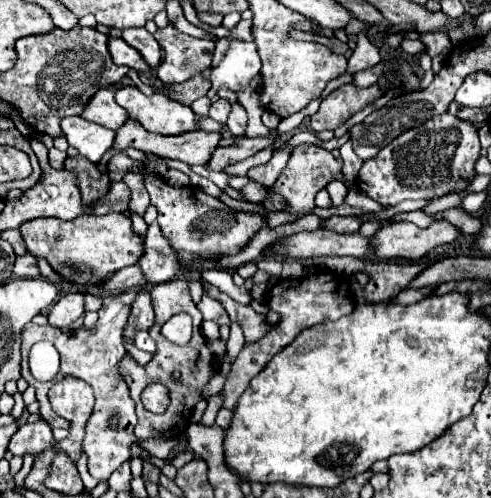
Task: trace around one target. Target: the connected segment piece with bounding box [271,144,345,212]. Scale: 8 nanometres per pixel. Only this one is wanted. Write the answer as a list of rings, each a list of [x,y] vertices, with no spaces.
[[[301,144],[293,150],[287,166],[283,168],[283,172],[279,174],[277,182],[271,186],[273,192],[281,194],[287,202],[289,202],[289,208],[291,212],[309,212],[315,208],[313,200],[315,200],[315,194],[323,188],[327,188],[327,184],[331,180],[343,180],[345,182],[345,176],[341,172],[343,168],[343,160],[341,158],[335,158],[331,152],[319,148],[319,146],[311,146],[311,144]]]

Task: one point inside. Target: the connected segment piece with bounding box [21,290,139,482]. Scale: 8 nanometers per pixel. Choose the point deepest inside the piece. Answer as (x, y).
(93, 354)

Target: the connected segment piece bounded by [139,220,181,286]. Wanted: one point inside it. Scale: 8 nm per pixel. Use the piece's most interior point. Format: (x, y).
(159, 262)

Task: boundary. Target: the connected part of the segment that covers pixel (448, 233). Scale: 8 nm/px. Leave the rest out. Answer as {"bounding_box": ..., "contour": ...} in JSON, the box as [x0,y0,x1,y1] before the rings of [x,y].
{"bounding_box":[373,220,461,260],"contour":[[[439,220],[427,228],[419,228],[411,222],[395,222],[383,226],[373,238],[375,258],[401,258],[401,260],[421,260],[425,254],[435,250],[437,246],[451,244],[461,236],[461,230],[451,222]]]}

